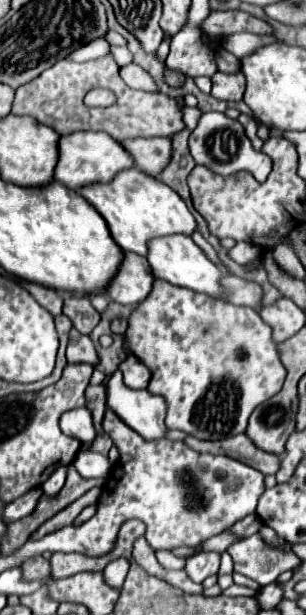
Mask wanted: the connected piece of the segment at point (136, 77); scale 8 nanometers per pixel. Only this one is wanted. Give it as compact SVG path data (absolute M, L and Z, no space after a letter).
M126 65L120 69L120 75L124 77L126 85L132 89L140 89L140 91L158 91L154 79L140 67L140 65Z

